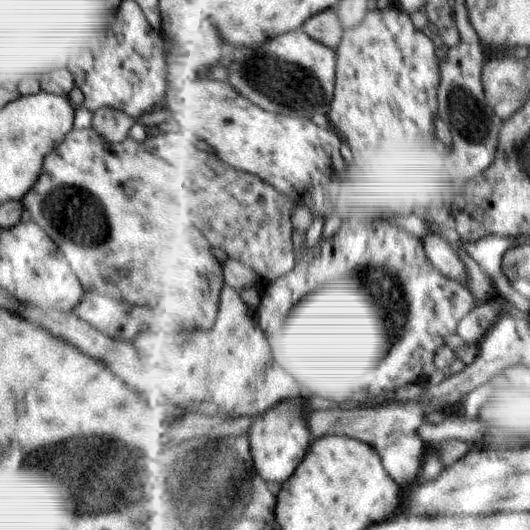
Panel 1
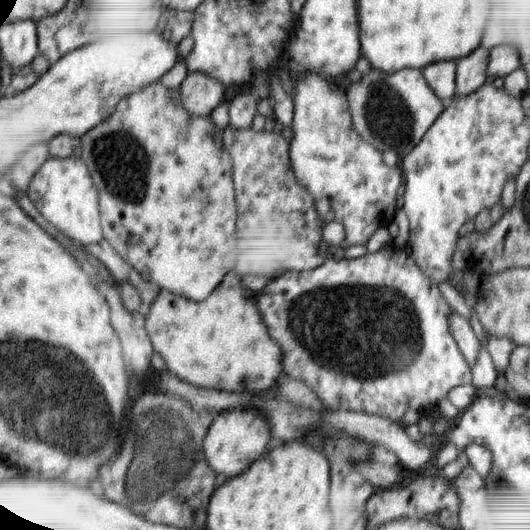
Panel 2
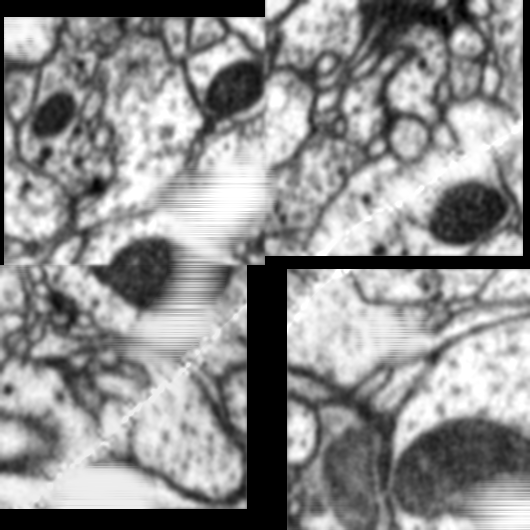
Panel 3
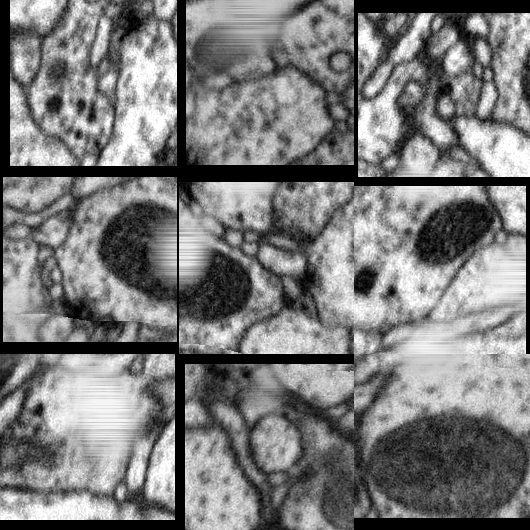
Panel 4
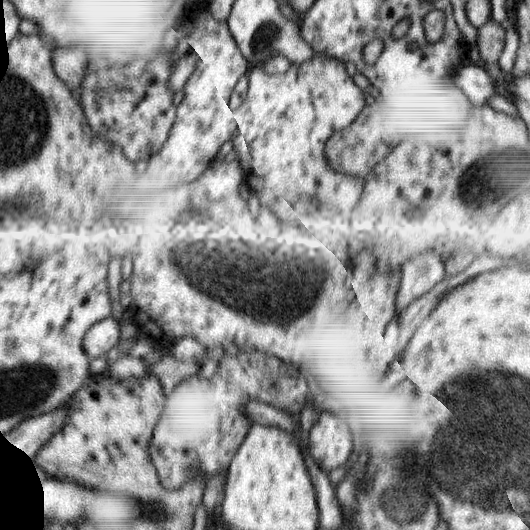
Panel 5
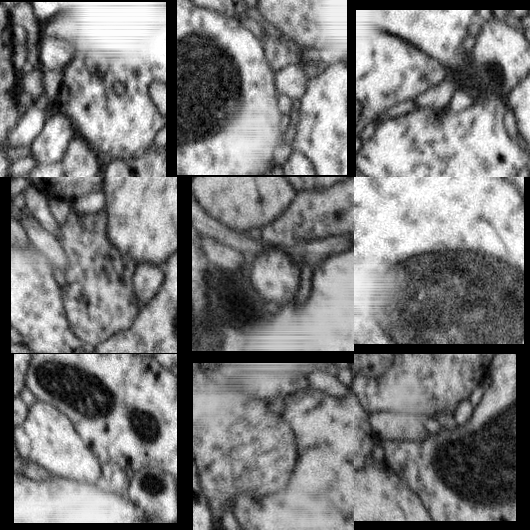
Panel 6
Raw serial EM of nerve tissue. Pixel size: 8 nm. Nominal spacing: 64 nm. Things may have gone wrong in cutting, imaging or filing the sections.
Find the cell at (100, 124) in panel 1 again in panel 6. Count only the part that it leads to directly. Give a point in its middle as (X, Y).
(80, 164)

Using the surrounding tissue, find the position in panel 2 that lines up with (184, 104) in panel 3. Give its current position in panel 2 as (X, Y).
(430, 149)

